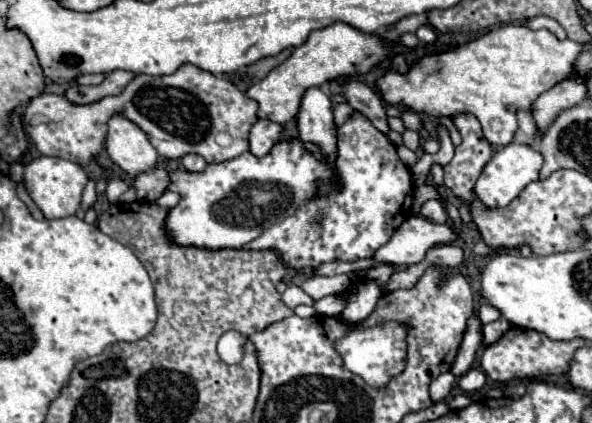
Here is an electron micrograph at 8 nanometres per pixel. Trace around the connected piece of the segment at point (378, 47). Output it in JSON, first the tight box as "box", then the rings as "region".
{"box":[246,23,396,123],"region":[[[334,23],[320,31],[312,31],[308,41],[294,49],[294,53],[276,69],[268,73],[266,79],[252,85],[246,95],[258,101],[258,117],[270,119],[276,123],[288,123],[296,117],[300,101],[310,87],[322,87],[324,83],[348,79],[354,75],[368,73],[372,67],[380,65],[384,59],[392,59],[396,41],[386,41],[380,35],[362,33],[348,23]]]}

